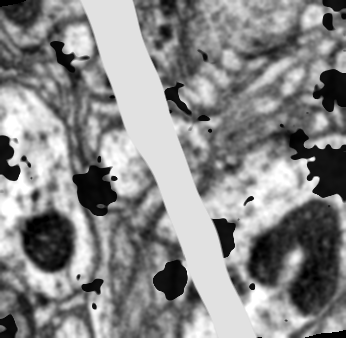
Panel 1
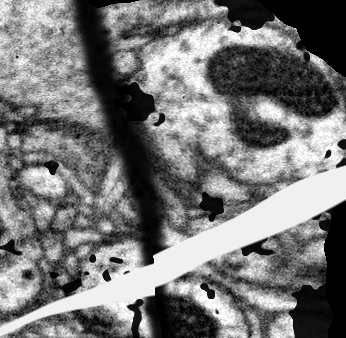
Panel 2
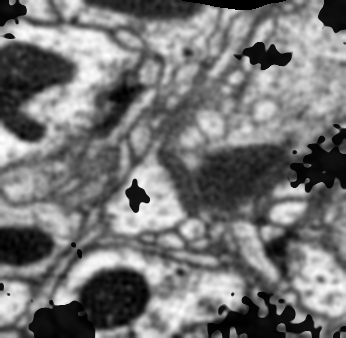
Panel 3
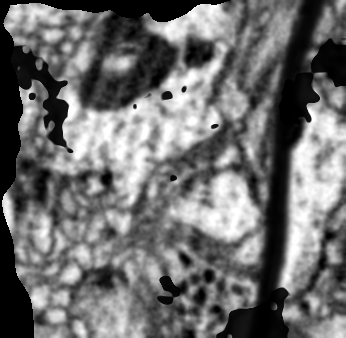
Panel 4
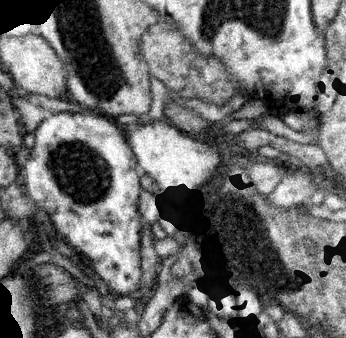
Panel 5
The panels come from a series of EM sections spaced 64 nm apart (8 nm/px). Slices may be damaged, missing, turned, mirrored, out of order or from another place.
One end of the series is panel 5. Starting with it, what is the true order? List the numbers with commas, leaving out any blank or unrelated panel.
5, 3, 2, 1, 4

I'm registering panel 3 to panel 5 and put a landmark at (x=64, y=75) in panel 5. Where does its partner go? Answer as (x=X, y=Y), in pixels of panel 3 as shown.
(x=16, y=279)

